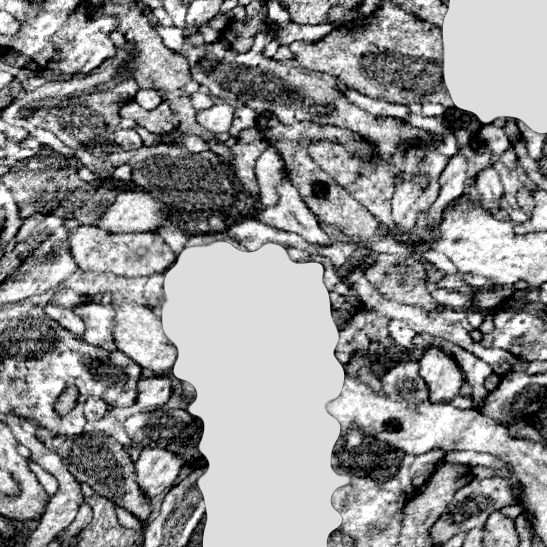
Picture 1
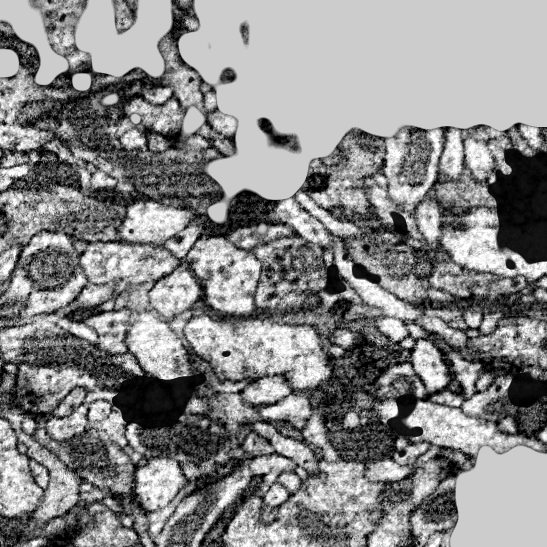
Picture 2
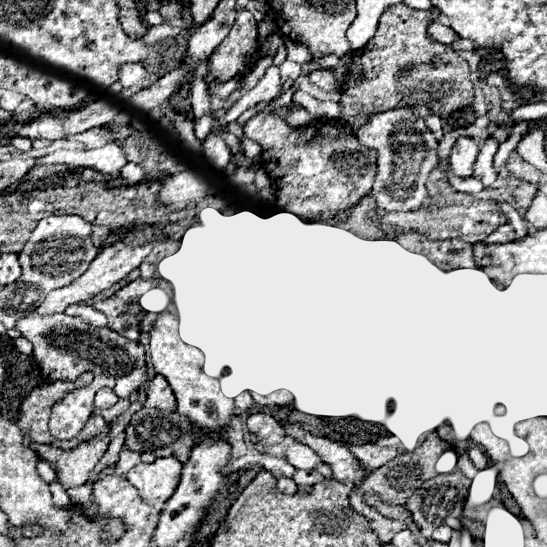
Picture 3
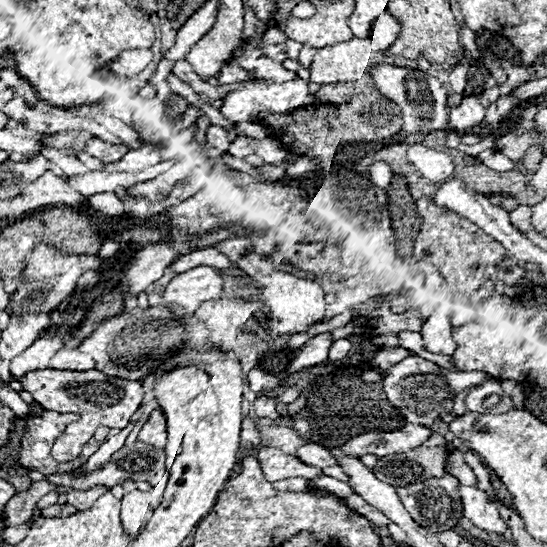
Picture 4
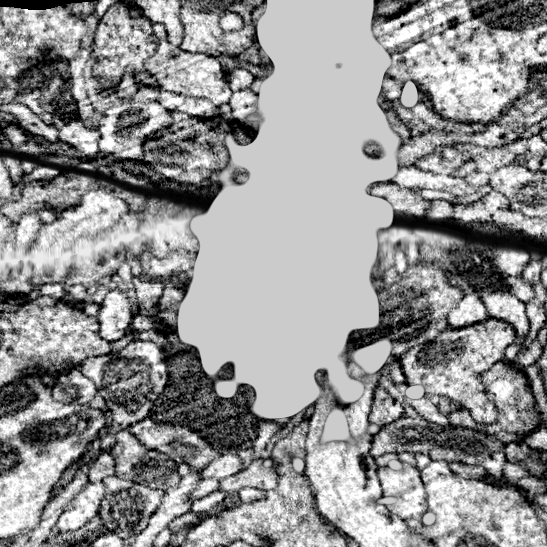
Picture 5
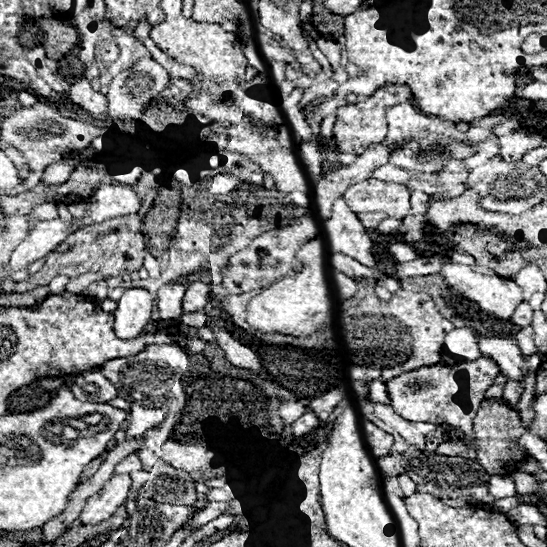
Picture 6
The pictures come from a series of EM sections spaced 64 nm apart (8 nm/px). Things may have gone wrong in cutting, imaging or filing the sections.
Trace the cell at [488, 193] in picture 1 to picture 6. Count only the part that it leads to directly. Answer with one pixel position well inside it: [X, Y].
[81, 95]

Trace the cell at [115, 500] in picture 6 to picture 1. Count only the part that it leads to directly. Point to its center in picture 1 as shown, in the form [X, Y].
[501, 538]

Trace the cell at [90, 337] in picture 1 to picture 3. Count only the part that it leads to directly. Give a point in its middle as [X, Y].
[124, 311]

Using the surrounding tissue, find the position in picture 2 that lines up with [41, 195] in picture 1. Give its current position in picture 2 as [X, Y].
[42, 212]

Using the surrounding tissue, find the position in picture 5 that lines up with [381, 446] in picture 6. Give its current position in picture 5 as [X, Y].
[394, 418]

